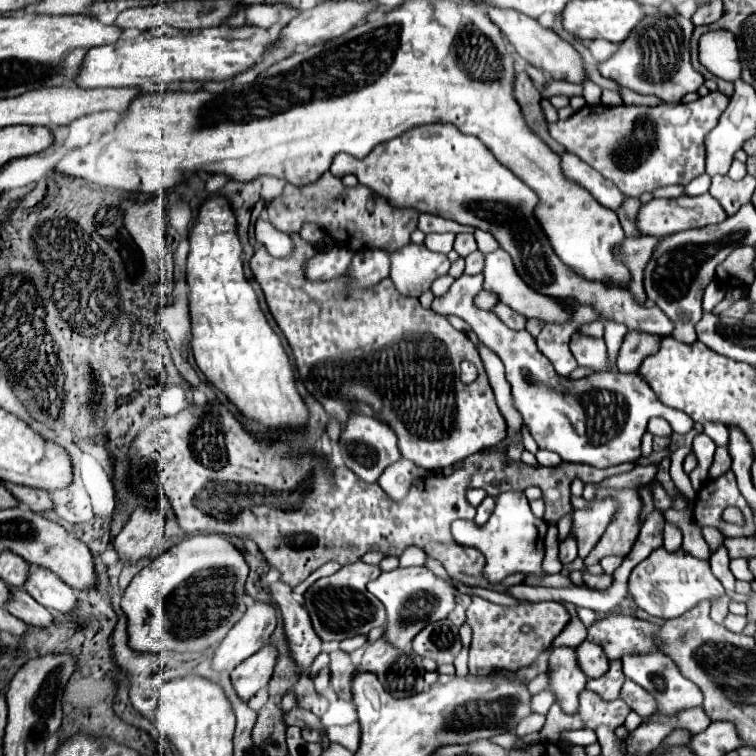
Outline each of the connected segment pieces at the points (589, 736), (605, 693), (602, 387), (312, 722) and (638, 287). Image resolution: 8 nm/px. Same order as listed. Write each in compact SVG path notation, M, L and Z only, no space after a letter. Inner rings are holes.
M566 730L560 734L560 740L566 744L578 744L578 746L588 746L596 742L596 734L592 730Z
M610 660L610 670L598 678L598 680L588 680L588 690L602 694L604 700L612 700L620 696L620 688L624 684L624 672L622 672L622 662L620 660Z
M462 274L444 296L434 298L432 310L442 316L460 316L470 324L480 342L498 354L506 368L506 380L512 386L514 408L522 414L524 426L536 440L538 448L560 454L566 462L582 462L596 468L608 468L622 462L634 462L640 456L640 440L650 418L660 416L670 422L674 433L692 430L692 420L680 410L662 406L654 390L634 372L594 372L588 378L564 378L554 372L550 360L538 350L528 330L510 330L494 312L474 304L476 294L484 288L482 274Z
M292 708L290 712L284 712L284 724L286 726L296 724L300 728L306 728L306 726L310 726L310 728L322 728L320 718L314 716L312 712L304 710L304 708Z
M634 236L634 238L624 238L622 246L614 250L614 254L620 258L620 262L630 270L630 282L626 286L620 286L622 290L628 290L636 302L644 304L646 302L646 292L644 292L644 266L648 266L654 246L658 246L662 238L656 236Z

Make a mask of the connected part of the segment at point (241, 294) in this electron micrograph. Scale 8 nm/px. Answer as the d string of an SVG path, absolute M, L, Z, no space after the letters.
M224 194L208 196L200 208L196 222L190 230L190 250L186 256L186 282L190 286L190 322L192 340L190 348L196 366L206 374L206 378L222 390L232 404L236 404L242 414L262 422L266 428L296 428L306 422L308 410L294 386L294 370L282 348L278 334L270 328L258 296L252 284L244 276L242 244L236 232L236 216L230 200Z

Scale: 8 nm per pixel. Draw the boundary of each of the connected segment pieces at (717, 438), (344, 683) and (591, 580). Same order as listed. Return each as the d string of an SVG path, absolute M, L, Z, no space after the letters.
M704 422L704 434L708 434L716 446L728 446L728 430L720 422Z
M334 650L330 652L330 682L332 688L336 692L338 698L342 700L350 700L350 682L352 682L352 674L356 672L356 666L352 664L350 656L342 650Z
M583 569L583 580L588 588L594 588L594 590L604 590L612 584L612 576L610 574L596 574L589 573L586 569Z

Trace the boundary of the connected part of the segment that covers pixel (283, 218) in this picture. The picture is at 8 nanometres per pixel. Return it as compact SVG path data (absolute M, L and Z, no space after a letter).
M330 172L322 174L318 182L306 186L286 184L284 192L276 196L268 206L270 224L286 234L296 234L304 226L304 222L316 224L324 232L346 232L348 238L358 238L362 244L354 244L354 250L370 248L370 250L398 250L410 242L410 234L418 222L418 210L410 208L392 208L390 200L382 198L382 194L368 190L368 186L344 186L340 178Z

